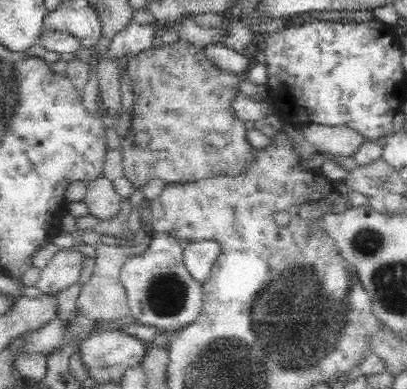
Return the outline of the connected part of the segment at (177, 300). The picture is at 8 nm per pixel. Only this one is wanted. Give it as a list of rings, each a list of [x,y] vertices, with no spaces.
[[[154,234],[144,253],[133,255],[124,262],[120,280],[126,291],[130,314],[141,324],[168,333],[199,318],[203,306],[202,284],[185,268],[182,252],[176,238]]]

